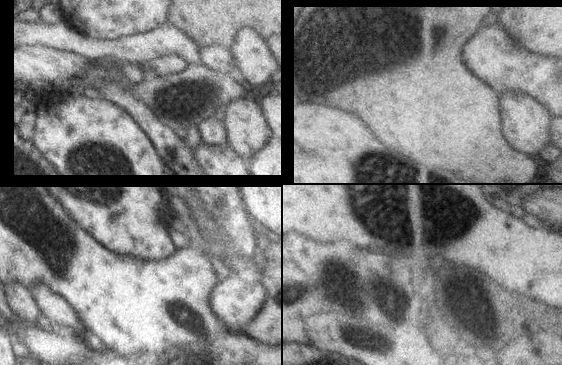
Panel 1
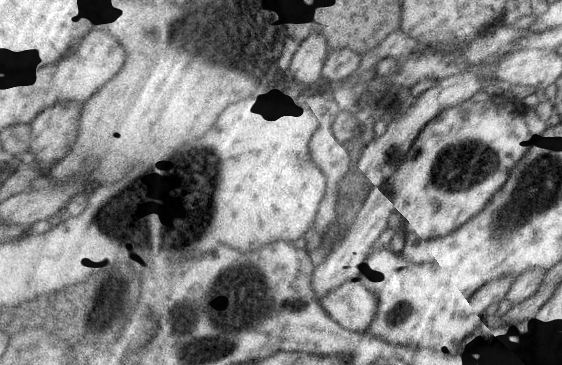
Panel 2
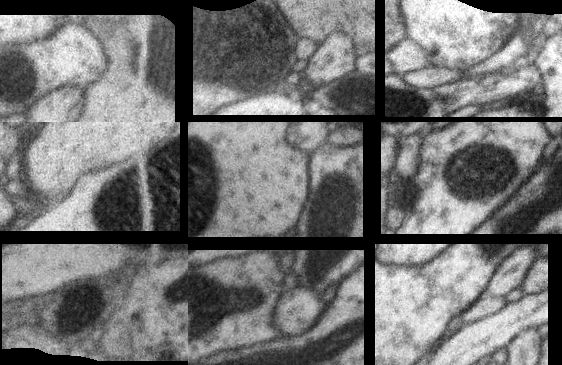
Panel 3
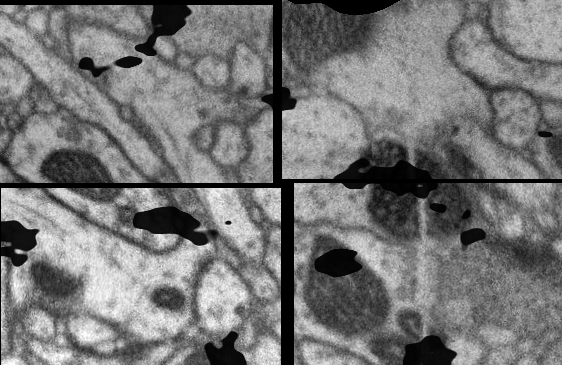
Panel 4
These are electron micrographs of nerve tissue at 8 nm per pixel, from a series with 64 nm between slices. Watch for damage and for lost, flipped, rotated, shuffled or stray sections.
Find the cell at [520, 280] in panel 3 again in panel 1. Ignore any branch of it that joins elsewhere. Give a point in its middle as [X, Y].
[49, 304]

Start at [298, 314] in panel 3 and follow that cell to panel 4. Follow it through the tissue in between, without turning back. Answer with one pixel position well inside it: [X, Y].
[221, 302]

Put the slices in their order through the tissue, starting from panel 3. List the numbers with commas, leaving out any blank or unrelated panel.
3, 1, 2, 4

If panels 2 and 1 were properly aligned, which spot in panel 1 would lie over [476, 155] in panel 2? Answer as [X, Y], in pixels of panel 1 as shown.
[87, 154]

